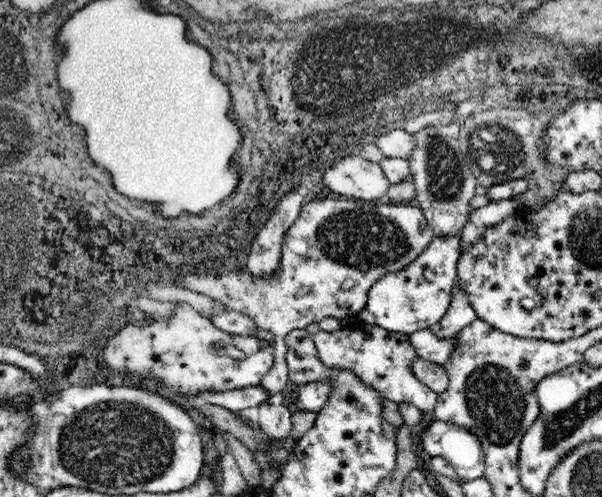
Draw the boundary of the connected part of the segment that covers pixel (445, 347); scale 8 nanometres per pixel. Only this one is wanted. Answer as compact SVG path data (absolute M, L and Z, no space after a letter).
M431 329L425 331L415 331L411 337L411 343L417 351L417 355L421 359L445 365L445 361L453 355L455 347L457 347L457 339L449 337L449 339L439 339L437 335L431 333Z

